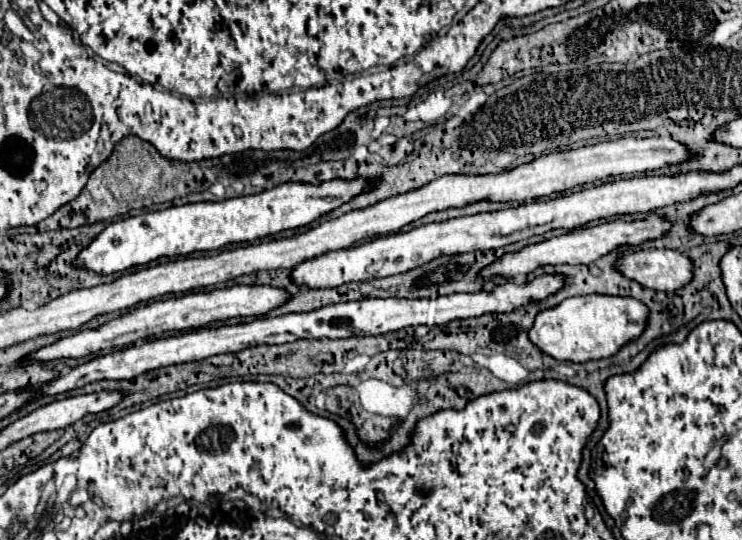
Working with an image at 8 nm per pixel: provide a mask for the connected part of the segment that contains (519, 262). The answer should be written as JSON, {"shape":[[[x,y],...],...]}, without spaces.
{"shape":[[[650,212],[648,218],[644,218],[644,220],[612,220],[612,222],[604,222],[598,226],[586,226],[582,230],[572,230],[564,236],[556,236],[548,242],[538,242],[538,244],[526,246],[516,254],[504,254],[498,262],[494,262],[490,268],[484,270],[484,278],[488,280],[492,274],[502,274],[504,278],[526,276],[534,268],[544,266],[544,264],[554,264],[554,266],[556,264],[592,264],[616,248],[640,246],[648,240],[658,240],[658,238],[668,236],[670,230],[672,230],[672,222],[654,212]]]}

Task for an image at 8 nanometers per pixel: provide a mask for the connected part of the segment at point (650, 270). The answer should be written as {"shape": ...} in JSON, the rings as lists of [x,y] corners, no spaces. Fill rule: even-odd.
{"shape":[[[638,250],[616,262],[618,270],[652,290],[676,292],[694,278],[694,262],[680,250]]]}

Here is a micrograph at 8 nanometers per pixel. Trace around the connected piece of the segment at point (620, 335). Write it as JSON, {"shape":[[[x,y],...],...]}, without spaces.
{"shape":[[[578,296],[568,298],[552,310],[544,310],[536,316],[534,328],[530,330],[532,342],[548,356],[556,360],[588,362],[610,358],[628,342],[638,340],[648,326],[650,310],[644,302],[630,296]]]}

